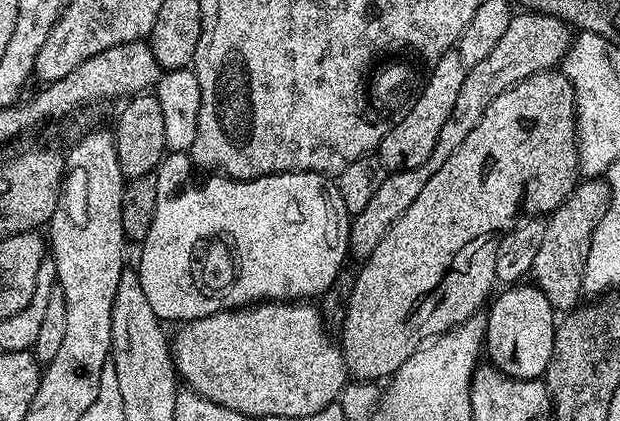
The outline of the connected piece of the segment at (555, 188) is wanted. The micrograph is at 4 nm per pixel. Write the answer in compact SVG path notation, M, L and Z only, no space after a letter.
M557 69L540 71L523 81L519 81L511 89L499 93L499 97L495 97L495 101L491 101L491 105L487 105L483 117L479 117L479 125L475 125L475 129L471 129L471 133L467 133L467 141L463 141L463 145L459 145L459 149L455 149L455 153L451 153L451 157L447 157L447 161L443 161L443 165L436 171L435 177L431 177L431 181L427 181L427 185L423 185L419 197L415 197L415 201L411 201L407 213L403 213L403 217L399 217L399 221L395 221L395 225L391 225L391 229L387 229L383 241L379 241L379 245L375 245L375 253L371 253L371 257L360 264L361 271L356 272L357 284L353 286L353 292L345 310L345 320L339 329L339 346L345 355L346 372L357 381L388 380L399 369L399 365L403 365L403 361L407 361L407 357L411 357L411 353L415 353L425 340L432 339L435 335L442 335L445 331L450 331L453 327L470 319L471 316L478 314L486 306L490 296L494 294L493 287L495 288L497 283L495 253L499 253L501 236L506 231L510 231L512 227L517 226L522 216L548 216L556 207L563 205L563 201L572 193L578 182L577 106L573 100L573 86L569 78Z

